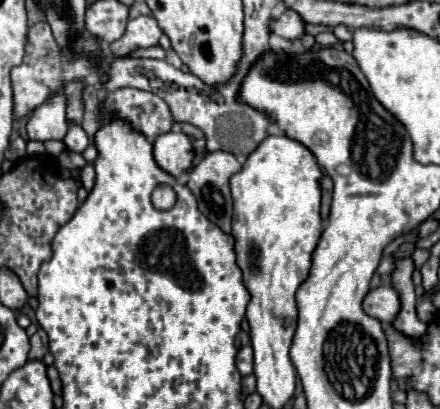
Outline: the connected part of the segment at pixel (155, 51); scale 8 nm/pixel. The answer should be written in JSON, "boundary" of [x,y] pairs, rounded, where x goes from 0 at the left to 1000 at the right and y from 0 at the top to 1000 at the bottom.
{"boundary":[[[343,112],[343,117],[311,117],[298,127],[307,142],[375,142],[375,122],[366,112]]]}

